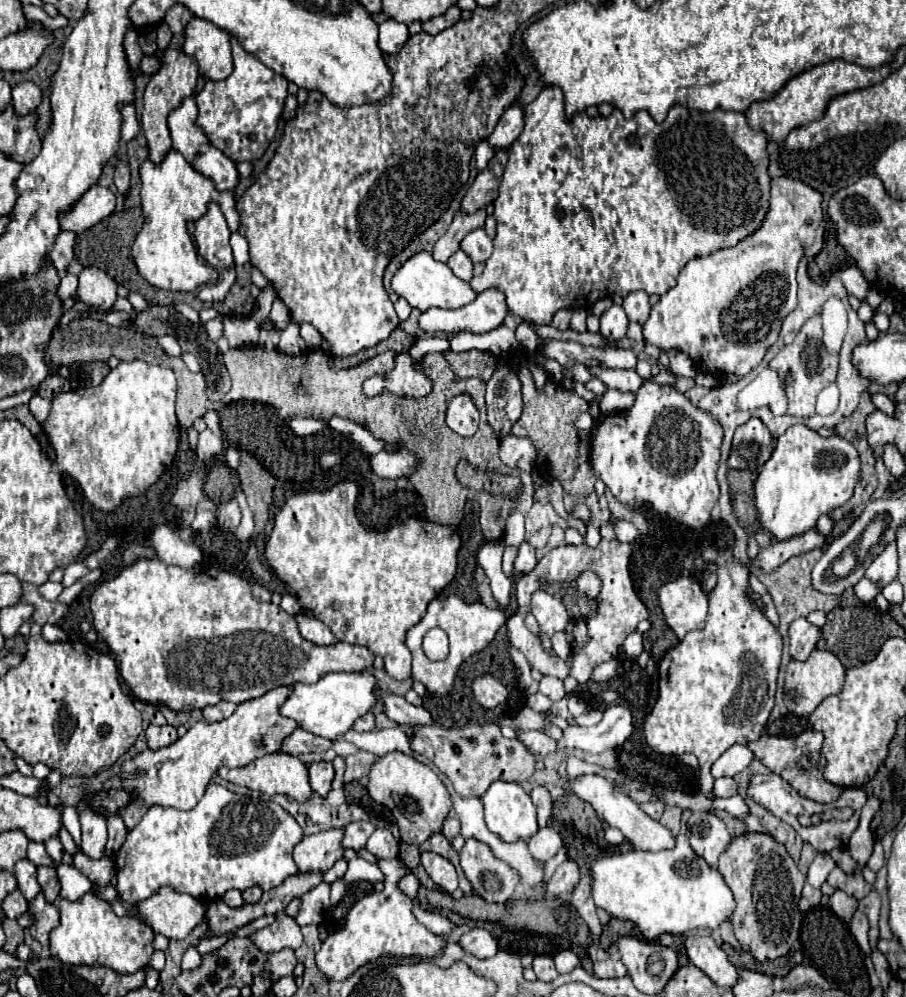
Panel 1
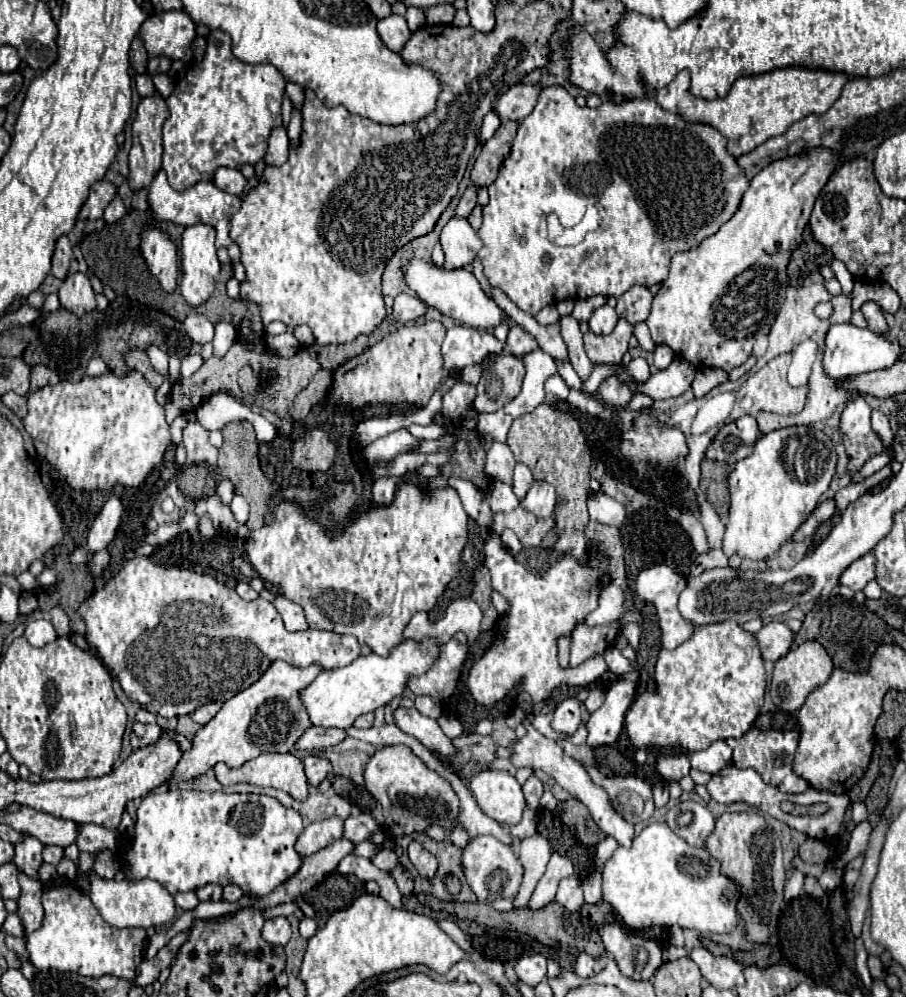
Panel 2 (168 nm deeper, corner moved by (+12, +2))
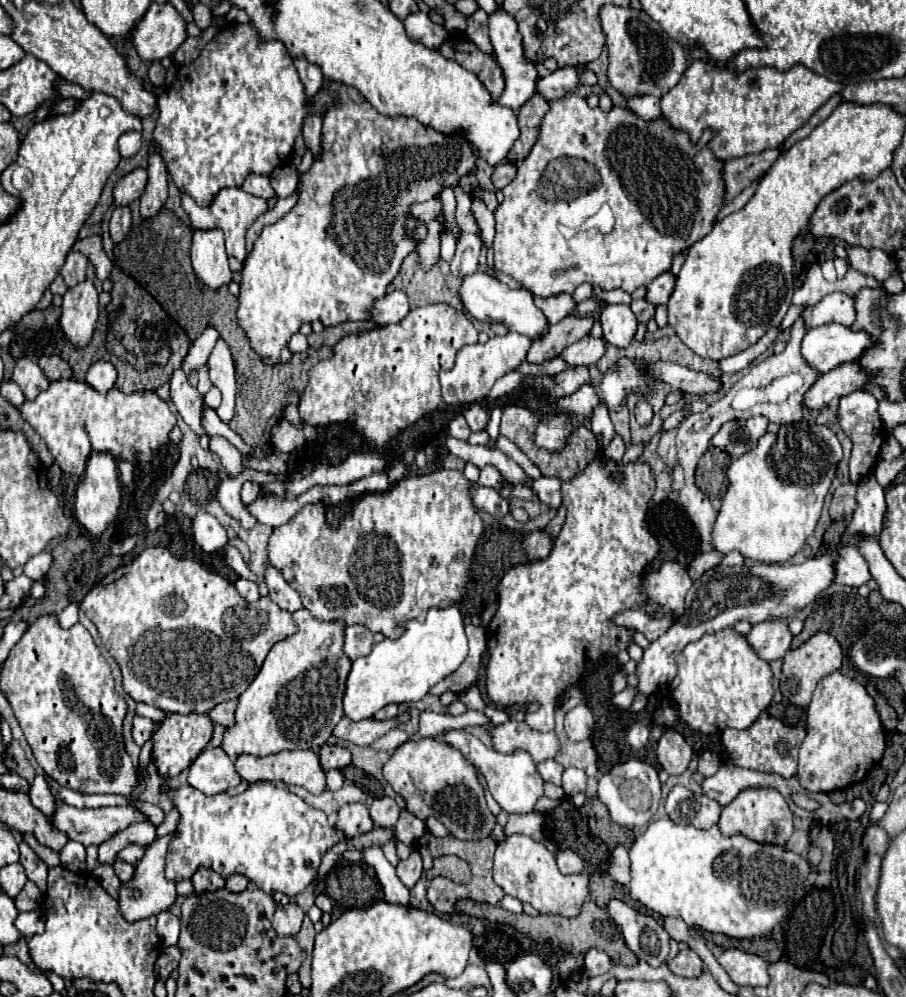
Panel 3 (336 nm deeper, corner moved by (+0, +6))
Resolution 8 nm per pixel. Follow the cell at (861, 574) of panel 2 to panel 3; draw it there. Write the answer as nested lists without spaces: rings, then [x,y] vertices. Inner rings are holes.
[[[847,545],[841,549],[835,569],[837,569],[835,583],[847,585],[847,587],[861,587],[871,579],[869,565],[855,545],[851,545],[851,547]]]

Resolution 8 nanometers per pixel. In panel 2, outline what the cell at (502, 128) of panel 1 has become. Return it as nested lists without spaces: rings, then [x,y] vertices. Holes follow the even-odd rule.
[[[517,83],[507,93],[503,93],[495,105],[495,111],[501,119],[511,121],[523,121],[531,109],[535,107],[535,101],[539,99],[539,93],[543,91],[541,85],[527,85]]]

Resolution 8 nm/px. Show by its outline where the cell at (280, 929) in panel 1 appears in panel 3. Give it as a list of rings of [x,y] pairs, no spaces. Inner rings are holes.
[[[289,903],[285,907],[277,907],[275,917],[273,917],[273,929],[279,935],[297,935],[301,929],[301,921],[303,921],[303,911],[299,905]]]

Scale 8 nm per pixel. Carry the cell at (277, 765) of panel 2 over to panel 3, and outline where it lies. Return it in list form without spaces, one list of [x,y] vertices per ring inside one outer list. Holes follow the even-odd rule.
[[[293,749],[293,751],[281,751],[267,757],[251,757],[251,755],[239,755],[235,761],[235,771],[239,777],[247,783],[257,781],[283,781],[287,785],[299,785],[305,787],[313,795],[321,795],[325,791],[325,771],[319,765],[319,757],[313,751]]]

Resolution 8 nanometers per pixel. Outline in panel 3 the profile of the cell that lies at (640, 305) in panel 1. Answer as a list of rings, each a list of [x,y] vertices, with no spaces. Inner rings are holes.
[[[667,271],[667,273],[655,277],[655,279],[647,285],[647,295],[645,295],[645,299],[647,299],[651,305],[655,305],[655,307],[665,305],[665,303],[669,301],[669,295],[671,295],[673,287],[675,287],[675,277],[671,275],[671,271]]]

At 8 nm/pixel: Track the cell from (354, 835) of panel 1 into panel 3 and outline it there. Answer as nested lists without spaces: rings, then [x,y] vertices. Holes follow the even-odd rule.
[[[381,797],[369,805],[369,815],[375,827],[393,829],[399,821],[399,807],[391,797]]]

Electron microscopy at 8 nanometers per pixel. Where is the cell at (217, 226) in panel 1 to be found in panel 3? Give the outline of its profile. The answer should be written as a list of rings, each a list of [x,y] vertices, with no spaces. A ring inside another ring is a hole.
[[[207,229],[193,233],[191,263],[195,277],[209,289],[219,289],[231,281],[231,269],[227,263],[223,231]]]

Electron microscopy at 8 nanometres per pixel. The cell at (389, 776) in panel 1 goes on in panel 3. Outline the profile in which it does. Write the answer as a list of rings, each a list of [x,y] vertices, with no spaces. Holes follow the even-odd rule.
[[[409,739],[383,765],[385,781],[401,795],[407,803],[407,811],[419,819],[435,817],[439,819],[453,837],[477,841],[489,837],[495,817],[491,815],[483,787],[477,781],[475,767],[451,745],[439,739]]]

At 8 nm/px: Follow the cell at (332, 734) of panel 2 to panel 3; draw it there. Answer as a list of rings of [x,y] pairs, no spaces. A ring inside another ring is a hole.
[[[403,713],[399,719],[391,719],[391,721],[375,721],[375,719],[363,719],[363,721],[351,721],[347,717],[343,717],[335,729],[333,735],[337,739],[345,739],[349,743],[355,745],[371,745],[377,737],[381,737],[383,733],[387,733],[391,727],[397,727],[399,723],[407,721],[409,715]]]

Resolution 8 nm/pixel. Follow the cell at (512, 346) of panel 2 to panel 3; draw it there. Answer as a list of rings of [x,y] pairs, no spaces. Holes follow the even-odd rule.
[[[507,333],[505,337],[493,337],[489,339],[485,345],[465,345],[455,359],[455,367],[447,373],[443,373],[441,377],[441,389],[443,389],[443,401],[447,405],[453,403],[469,403],[469,401],[477,401],[483,399],[485,395],[489,395],[493,383],[503,377],[509,371],[515,371],[527,355],[527,349],[531,347],[531,339],[521,335],[521,333]]]

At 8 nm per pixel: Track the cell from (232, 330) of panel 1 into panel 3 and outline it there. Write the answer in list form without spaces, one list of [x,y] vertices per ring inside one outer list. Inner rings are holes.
[[[211,325],[205,327],[203,333],[193,341],[187,357],[183,359],[183,365],[181,365],[183,371],[189,373],[191,369],[199,369],[199,367],[209,359],[211,351],[213,351],[213,347],[215,347],[215,343],[217,343],[217,339],[219,339],[217,329],[211,327]]]

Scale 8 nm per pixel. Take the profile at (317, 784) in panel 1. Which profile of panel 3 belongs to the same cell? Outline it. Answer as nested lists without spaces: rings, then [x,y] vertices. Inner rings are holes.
[[[323,745],[321,747],[321,753],[319,753],[319,759],[321,759],[321,767],[325,771],[329,769],[343,769],[351,763],[351,753],[345,749],[345,747],[339,747],[339,745]]]

